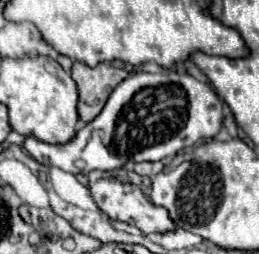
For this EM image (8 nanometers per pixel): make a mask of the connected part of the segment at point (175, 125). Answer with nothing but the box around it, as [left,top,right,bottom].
[24,73,222,175]

